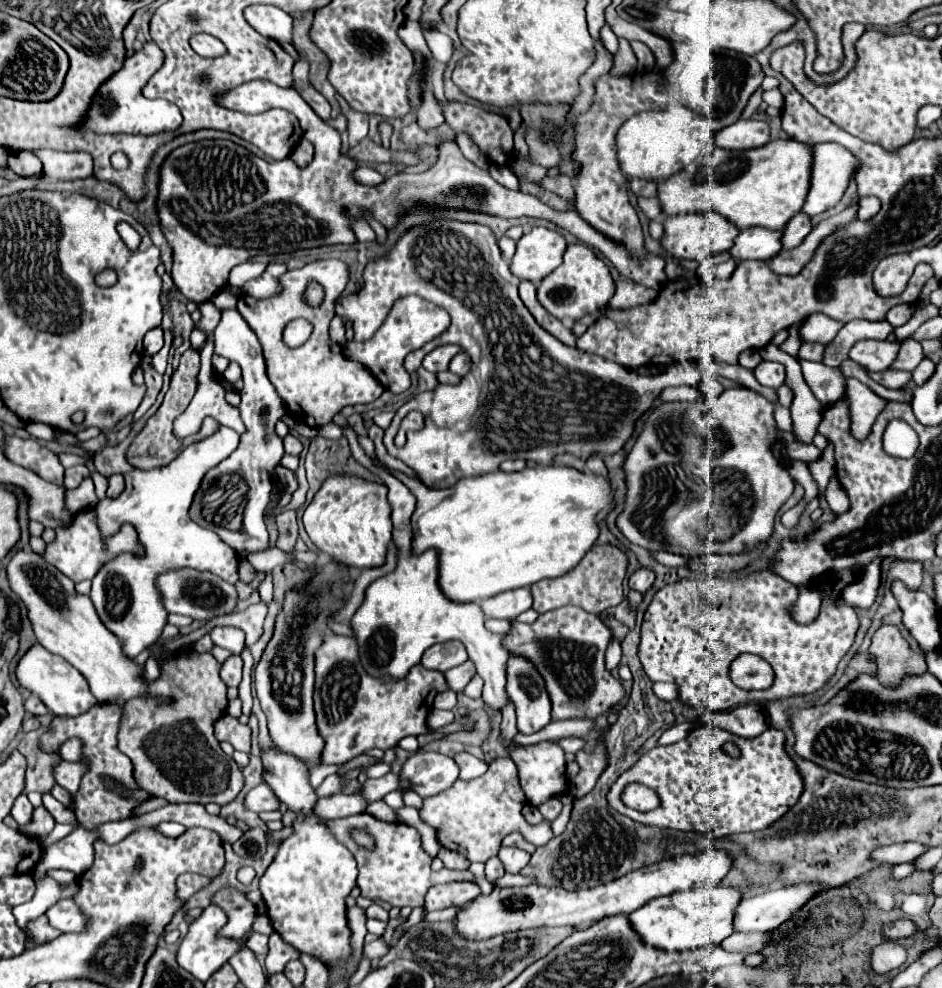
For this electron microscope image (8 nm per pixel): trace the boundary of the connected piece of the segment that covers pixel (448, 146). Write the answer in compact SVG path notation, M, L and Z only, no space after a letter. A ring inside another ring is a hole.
M254 80L220 96L220 104L248 114L260 114L270 108L292 112L305 129L304 137L312 134L314 160L306 168L300 168L289 157L280 162L266 162L256 154L250 154L244 146L222 146L222 142L204 140L178 146L170 152L160 166L156 212L160 230L172 248L174 286L184 298L194 302L210 300L218 290L222 290L228 282L230 268L252 258L246 256L246 252L258 250L266 254L282 254L324 244L352 244L356 242L356 236L350 230L350 220L362 216L362 206L368 208L386 228L392 228L398 214L418 202L430 206L442 204L446 208L466 206L504 218L546 218L572 232L578 240L598 248L626 278L654 290L664 288L668 282L664 274L666 260L662 256L648 254L644 260L636 262L628 252L624 252L624 248L620 248L620 244L612 244L612 240L588 228L576 210L558 212L532 194L500 186L488 170L470 162L452 138L438 136L438 162L420 176L392 176L380 186L362 186L350 176L354 162L340 154L340 134L318 118L294 88L280 88L266 80ZM264 218L270 222L264 222Z

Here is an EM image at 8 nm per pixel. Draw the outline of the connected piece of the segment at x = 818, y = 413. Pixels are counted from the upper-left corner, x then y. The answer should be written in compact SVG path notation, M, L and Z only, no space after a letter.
M768 344L760 350L764 360L774 360L786 366L786 384L794 390L794 402L790 406L792 412L792 420L794 420L794 430L796 436L802 436L804 442L812 442L812 438L818 434L818 426L822 422L822 414L824 414L824 406L814 398L814 394L810 392L808 384L802 378L800 372L800 364L796 358L788 356L786 352L782 352L778 346Z

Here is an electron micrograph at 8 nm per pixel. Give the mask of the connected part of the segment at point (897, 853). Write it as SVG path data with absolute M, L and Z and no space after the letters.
M904 842L904 844L890 844L890 846L880 846L876 848L870 858L876 860L878 864L902 864L902 862L910 862L914 858L918 858L926 848L922 844L916 842Z

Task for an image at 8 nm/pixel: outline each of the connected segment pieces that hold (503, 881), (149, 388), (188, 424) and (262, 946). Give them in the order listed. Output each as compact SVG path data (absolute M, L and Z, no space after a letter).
M506 874L500 878L500 882L496 882L496 886L524 886L524 884L532 884L532 880L520 874Z
M146 356L146 358L142 360L142 368L144 368L144 384L146 384L146 396L144 396L142 404L138 406L138 410L134 412L134 421L140 420L140 418L146 414L146 410L154 404L154 400L156 400L160 388L162 388L162 374L154 372L148 364L150 364L150 356Z
M208 336L206 344L200 350L202 360L198 374L198 392L194 394L190 406L184 410L184 414L180 414L176 418L176 424L174 424L174 432L180 438L198 432L200 424L206 416L212 416L214 420L222 422L224 426L234 428L238 434L244 432L244 424L240 420L238 408L234 408L226 402L224 388L220 386L214 376L211 360L206 360L212 356L212 348L214 348L214 340L212 340L212 336Z
M258 932L252 934L246 944L254 954L266 954L268 952L268 936L264 936L264 934L258 934Z

